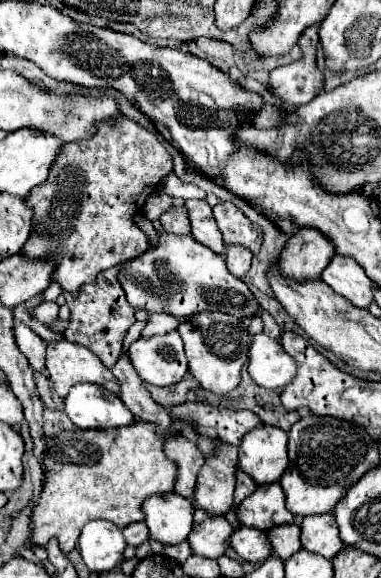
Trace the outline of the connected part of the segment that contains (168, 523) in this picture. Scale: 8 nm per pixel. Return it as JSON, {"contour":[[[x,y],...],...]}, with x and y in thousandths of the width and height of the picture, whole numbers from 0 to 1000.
{"contour":[[[451,849],[388,860],[378,870],[378,891],[394,929],[425,943],[462,943],[478,939],[504,919],[509,877],[499,863],[467,860]]]}

